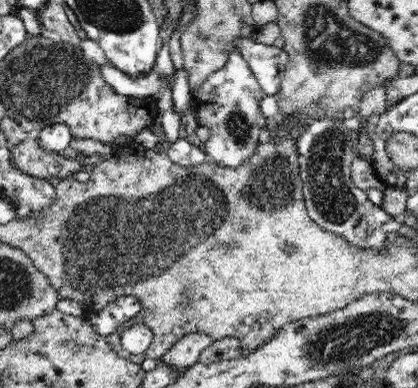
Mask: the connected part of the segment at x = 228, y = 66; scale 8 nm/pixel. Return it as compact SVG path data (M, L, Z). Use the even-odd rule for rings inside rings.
M237 51L231 52L223 69L216 70L197 88L190 101L191 113L197 119L199 127L210 131L208 147L204 150L209 161L227 168L237 168L247 162L263 137L267 117L260 110L266 95L260 88L249 64Z

